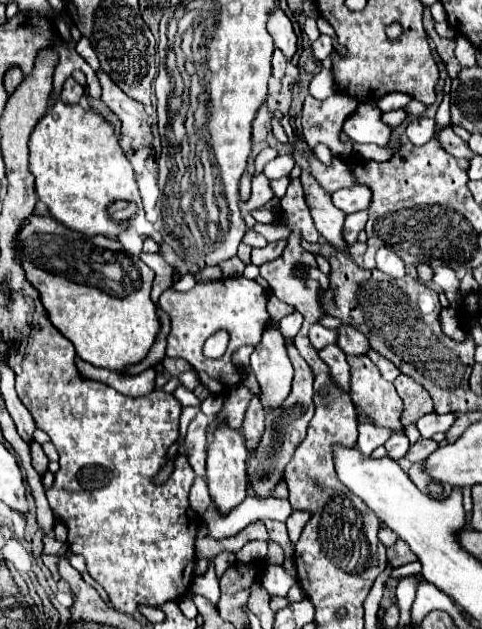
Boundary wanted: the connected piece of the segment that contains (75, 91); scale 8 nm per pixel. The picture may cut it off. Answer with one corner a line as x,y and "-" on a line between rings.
69,77
69,79
65,81
65,85
63,85
61,101
67,103
67,105
75,105
75,103
79,103
79,99
81,99
83,95
85,95
85,89
83,89
73,77

